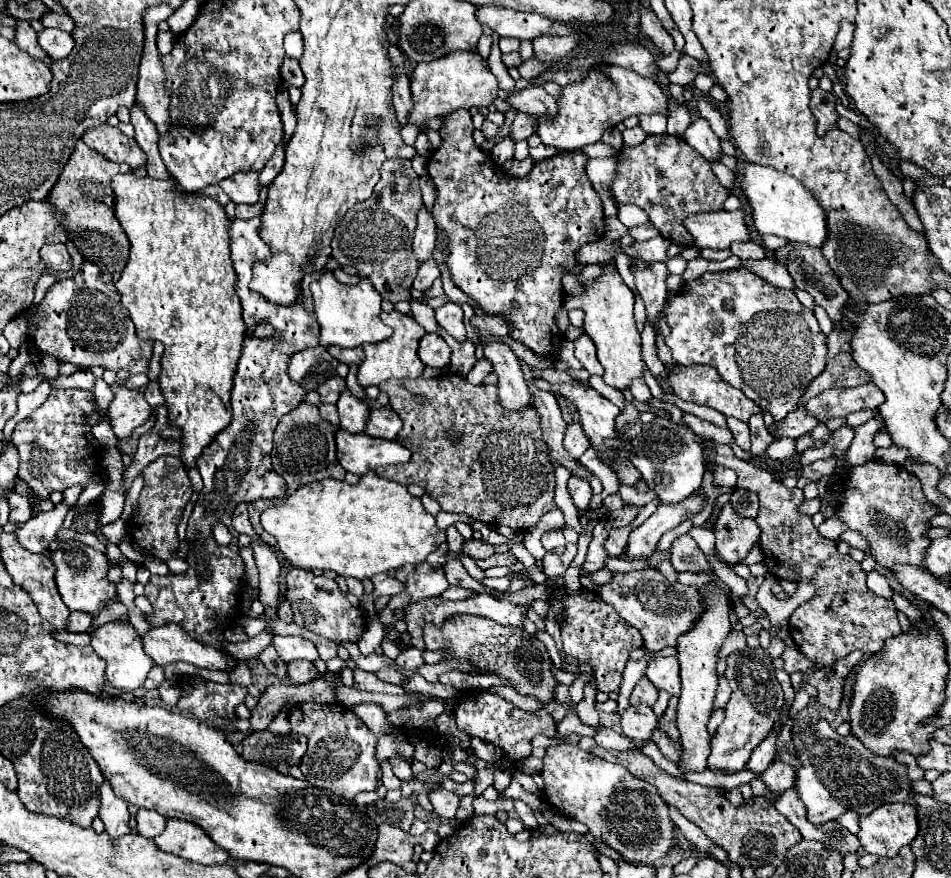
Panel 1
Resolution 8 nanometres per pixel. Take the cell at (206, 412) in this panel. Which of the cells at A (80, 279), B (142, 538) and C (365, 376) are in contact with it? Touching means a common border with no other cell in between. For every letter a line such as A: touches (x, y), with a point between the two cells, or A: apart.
A: touches (129, 315)
B: touches (182, 462)
C: apart

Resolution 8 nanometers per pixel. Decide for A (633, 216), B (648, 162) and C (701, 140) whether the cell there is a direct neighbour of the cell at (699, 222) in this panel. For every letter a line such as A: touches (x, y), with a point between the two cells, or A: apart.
A: apart
B: touches (695, 214)
C: apart

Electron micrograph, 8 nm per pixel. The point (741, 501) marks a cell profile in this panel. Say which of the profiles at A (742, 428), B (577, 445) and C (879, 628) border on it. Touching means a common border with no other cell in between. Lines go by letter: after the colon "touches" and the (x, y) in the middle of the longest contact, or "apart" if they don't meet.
A: apart
B: apart
C: touches (757, 496)

